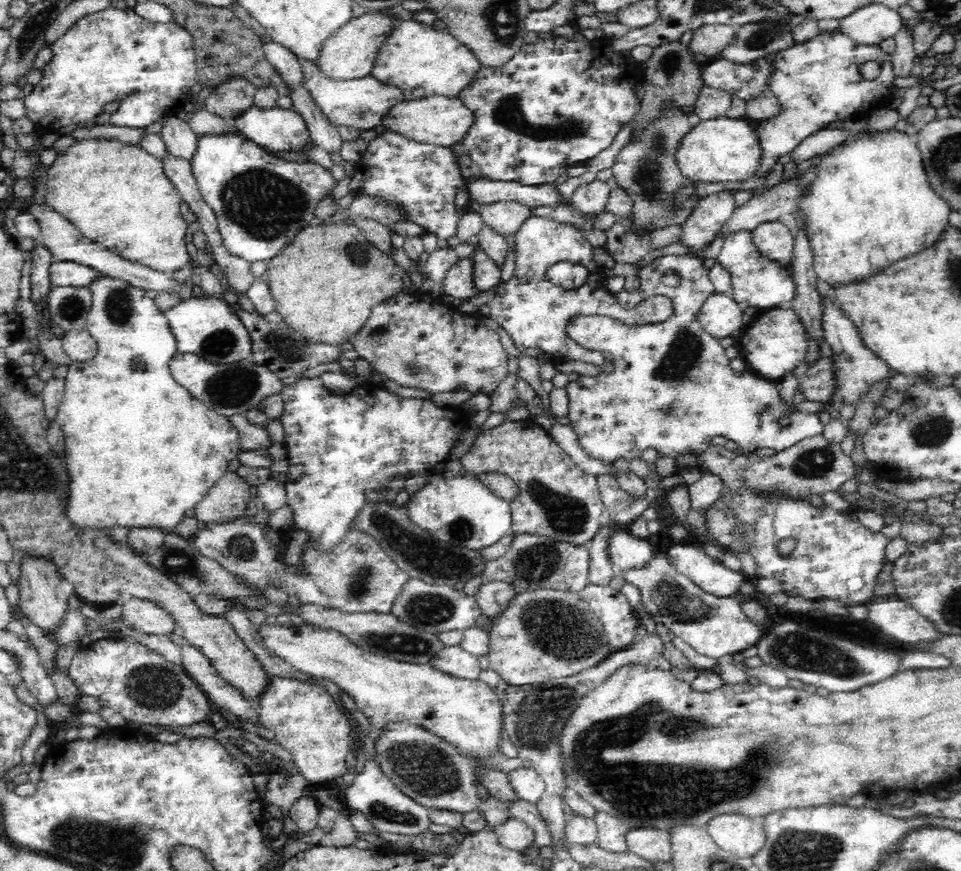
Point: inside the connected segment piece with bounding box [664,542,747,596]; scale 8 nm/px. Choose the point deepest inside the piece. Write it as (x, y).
(712, 576)

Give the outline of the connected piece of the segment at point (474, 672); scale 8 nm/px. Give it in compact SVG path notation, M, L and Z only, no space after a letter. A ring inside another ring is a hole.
M460 645L447 646L432 659L431 666L466 680L478 679L481 672L477 657L468 654Z

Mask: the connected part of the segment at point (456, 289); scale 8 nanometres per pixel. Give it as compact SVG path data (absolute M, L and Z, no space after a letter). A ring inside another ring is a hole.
M473 255L458 259L450 266L442 284L442 292L462 300L470 299L475 292L473 284Z

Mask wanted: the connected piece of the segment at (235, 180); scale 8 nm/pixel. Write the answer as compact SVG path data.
M238 131L198 136L190 161L199 196L204 204L214 211L219 233L226 248L248 262L267 262L278 256L302 229L310 225L318 202L324 196L328 196L338 182L334 180L330 170L323 168L316 161L310 161L309 158L304 162L286 161L270 154L261 144L251 141Z

